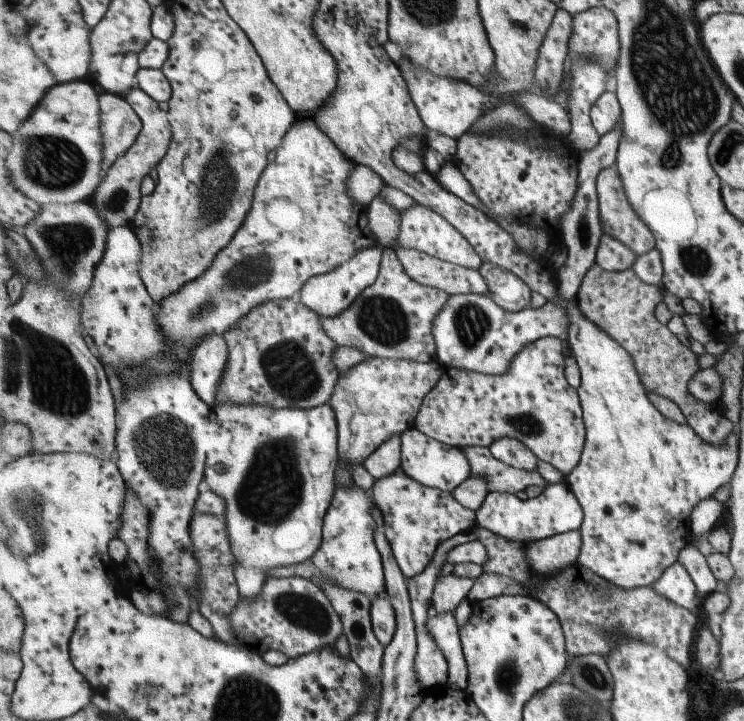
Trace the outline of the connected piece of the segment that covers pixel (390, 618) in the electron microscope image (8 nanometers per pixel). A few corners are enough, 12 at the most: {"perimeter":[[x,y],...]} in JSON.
{"perimeter":[[385,596],[372,601],[372,623],[381,644],[389,646],[399,626]]}

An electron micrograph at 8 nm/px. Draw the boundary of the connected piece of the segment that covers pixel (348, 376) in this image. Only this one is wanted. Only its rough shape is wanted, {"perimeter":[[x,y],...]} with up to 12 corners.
{"perimeter":[[371,357],[342,372],[336,486],[387,440],[416,428],[443,375]]}

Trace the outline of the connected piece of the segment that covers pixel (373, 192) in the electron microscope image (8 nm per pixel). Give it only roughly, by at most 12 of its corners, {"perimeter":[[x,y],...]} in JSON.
{"perimeter":[[356,165],[349,196],[363,206],[387,182],[374,168]]}

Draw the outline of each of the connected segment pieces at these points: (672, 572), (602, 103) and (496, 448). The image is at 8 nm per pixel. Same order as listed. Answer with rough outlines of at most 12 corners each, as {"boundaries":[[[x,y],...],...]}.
{"boundaries":[[[681,562],[652,587],[667,600],[700,610],[699,590]],[[616,89],[605,91],[592,108],[600,136],[619,128],[623,104]],[[507,436],[489,446],[509,466],[531,472],[540,458],[521,440]]]}

